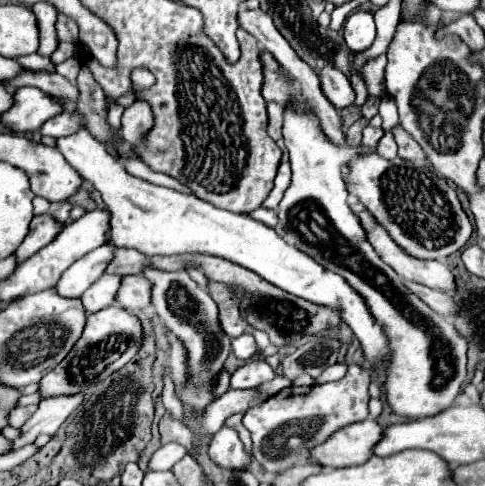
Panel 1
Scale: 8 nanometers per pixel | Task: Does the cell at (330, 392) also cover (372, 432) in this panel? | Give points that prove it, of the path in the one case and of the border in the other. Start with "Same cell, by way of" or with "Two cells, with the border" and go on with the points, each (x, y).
Two cells, with the border (311, 463), (309, 451), (312, 448), (325, 442), (336, 430), (368, 418)

